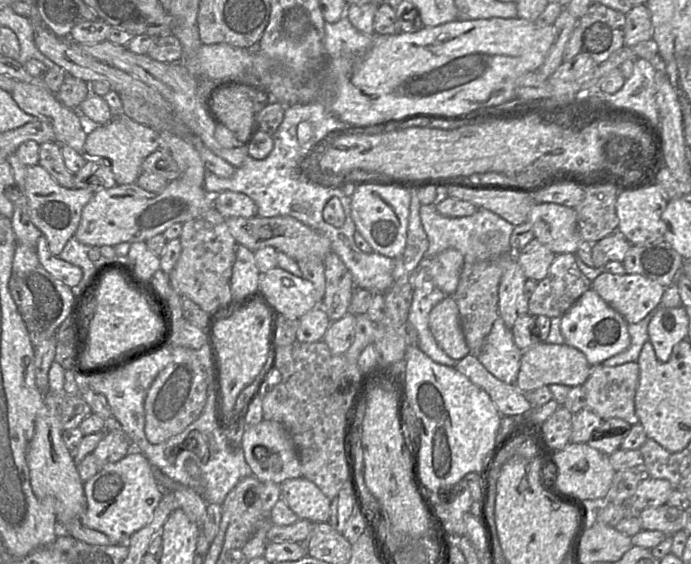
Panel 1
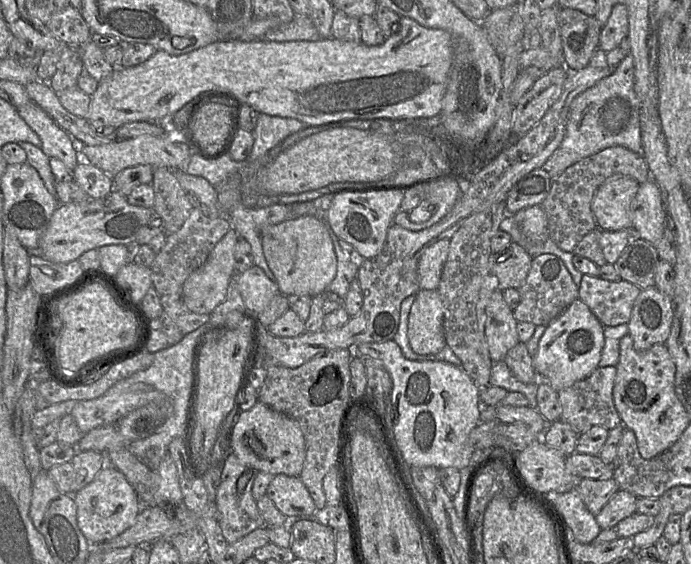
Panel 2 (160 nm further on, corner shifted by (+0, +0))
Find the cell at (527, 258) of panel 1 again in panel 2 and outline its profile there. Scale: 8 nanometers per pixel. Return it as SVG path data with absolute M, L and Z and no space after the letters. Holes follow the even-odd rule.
M516 243L492 253L490 269L499 280L499 289L520 288L528 275L533 258Z

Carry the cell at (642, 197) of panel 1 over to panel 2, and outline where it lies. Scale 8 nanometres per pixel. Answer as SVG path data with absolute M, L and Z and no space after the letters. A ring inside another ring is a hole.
M613 175L599 186L592 201L598 228L632 230L631 209L639 184L631 178Z

